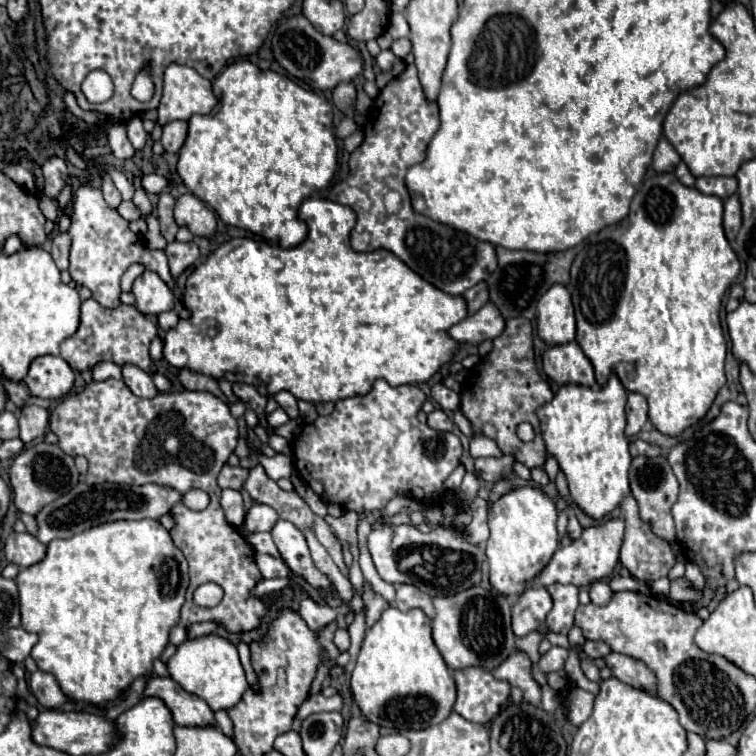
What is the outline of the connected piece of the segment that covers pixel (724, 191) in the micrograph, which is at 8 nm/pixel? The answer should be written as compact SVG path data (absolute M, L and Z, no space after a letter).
M712 176L712 178L696 178L696 190L702 194L718 196L720 200L726 200L730 194L736 194L738 182L736 178L726 178L726 176Z

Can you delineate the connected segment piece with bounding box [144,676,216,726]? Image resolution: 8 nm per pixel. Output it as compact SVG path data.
M152 676L144 696L156 696L164 700L164 704L172 710L174 722L178 726L216 726L216 718L210 706L202 698L188 694L172 678Z

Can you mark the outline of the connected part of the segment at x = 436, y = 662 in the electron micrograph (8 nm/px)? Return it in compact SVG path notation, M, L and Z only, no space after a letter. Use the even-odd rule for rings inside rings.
M388 608L380 616L380 620L372 628L366 630L364 644L358 654L352 678L350 678L350 688L352 688L356 704L360 706L362 714L370 722L374 722L378 726L394 728L398 732L424 730L424 728L440 724L442 720L448 718L448 714L452 712L452 706L456 702L456 684L454 684L454 678L452 678L440 650L436 648L436 644L432 640L432 622L418 608L408 610L408 612L400 612L398 608Z

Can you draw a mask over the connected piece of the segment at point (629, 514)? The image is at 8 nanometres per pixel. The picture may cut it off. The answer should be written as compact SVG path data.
M628 494L624 498L624 502L620 504L620 510L622 510L622 516L624 516L624 522L626 522L626 536L624 536L624 544L622 544L622 550L620 550L620 562L622 566L626 566L630 570L630 574L636 578L636 580L642 580L642 582L654 582L658 578L664 578L668 576L670 568L676 564L674 560L674 554L670 550L670 544L662 538L658 538L648 524L644 524L638 516L638 504L634 500L632 494Z

